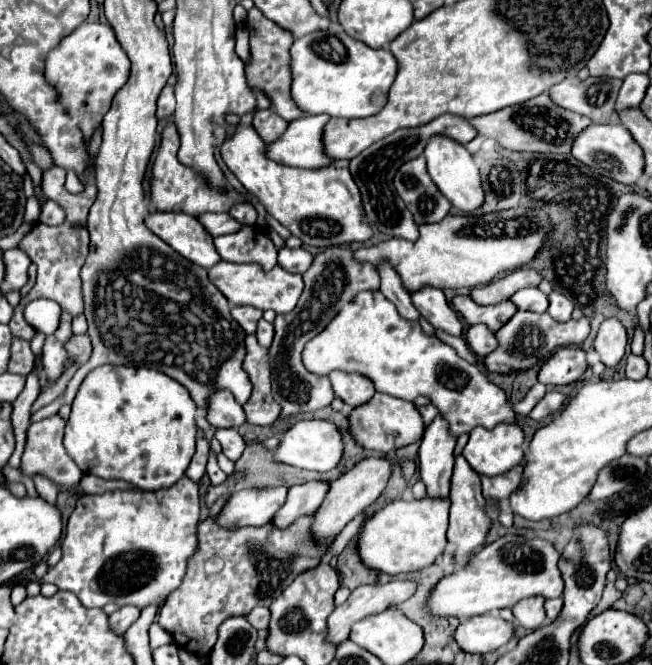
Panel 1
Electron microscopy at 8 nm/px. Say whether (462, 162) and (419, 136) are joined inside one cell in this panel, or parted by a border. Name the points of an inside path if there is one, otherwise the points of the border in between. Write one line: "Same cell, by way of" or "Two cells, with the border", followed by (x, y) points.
Two cells, with the border (423, 155), (426, 146), (429, 144), (429, 141), (433, 139), (433, 137), (448, 137), (452, 140), (458, 141), (460, 144), (465, 145)

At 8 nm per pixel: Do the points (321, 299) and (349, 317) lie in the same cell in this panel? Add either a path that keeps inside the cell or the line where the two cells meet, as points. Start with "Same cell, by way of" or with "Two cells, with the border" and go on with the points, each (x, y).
Two cells, with the border (311, 340), (314, 336), (319, 336), (320, 332), (335, 318), (335, 315), (341, 312), (345, 305), (350, 304), (360, 292), (378, 290)

